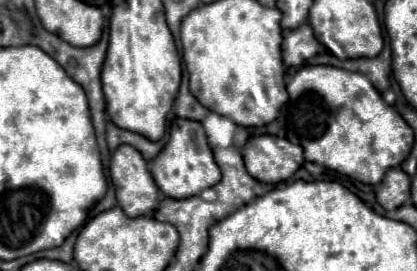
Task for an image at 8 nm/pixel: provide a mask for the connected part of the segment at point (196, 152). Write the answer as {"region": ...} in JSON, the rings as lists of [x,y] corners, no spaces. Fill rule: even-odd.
{"region":[[[174,119],[166,147],[158,153],[156,159],[150,161],[150,173],[158,189],[172,199],[186,199],[192,195],[200,195],[204,189],[214,187],[220,181],[220,169],[212,157],[212,149],[204,135],[204,127],[198,121]]]}

